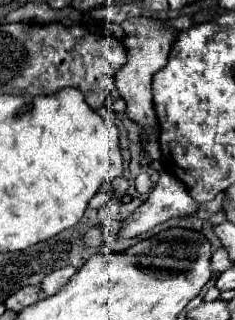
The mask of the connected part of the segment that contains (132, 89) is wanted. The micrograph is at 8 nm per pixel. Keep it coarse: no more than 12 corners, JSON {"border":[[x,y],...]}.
{"border":[[123,21],[127,63],[115,75],[127,117],[143,131],[143,155],[159,159],[153,75],[175,31],[163,21]]}

